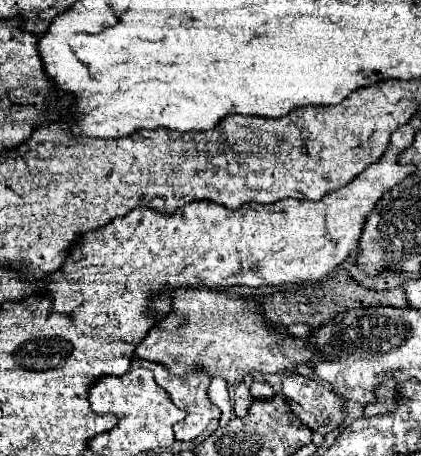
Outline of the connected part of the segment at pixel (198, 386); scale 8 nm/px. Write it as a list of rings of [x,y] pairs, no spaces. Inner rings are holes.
[[[135,358],[135,360],[131,362],[131,370],[137,370],[137,368],[147,368],[147,370],[151,370],[151,372],[155,374],[155,380],[157,380],[157,382],[169,392],[169,396],[173,398],[173,404],[187,414],[185,420],[181,420],[181,422],[177,422],[177,424],[173,426],[173,430],[175,430],[175,440],[193,440],[193,438],[197,438],[213,420],[219,420],[219,416],[221,416],[219,408],[213,406],[213,404],[209,402],[209,398],[207,398],[207,386],[209,386],[211,378],[209,378],[209,374],[207,374],[203,368],[195,368],[193,372],[183,374],[183,376],[171,376],[171,374],[169,374],[169,368],[167,368],[165,364]]]

